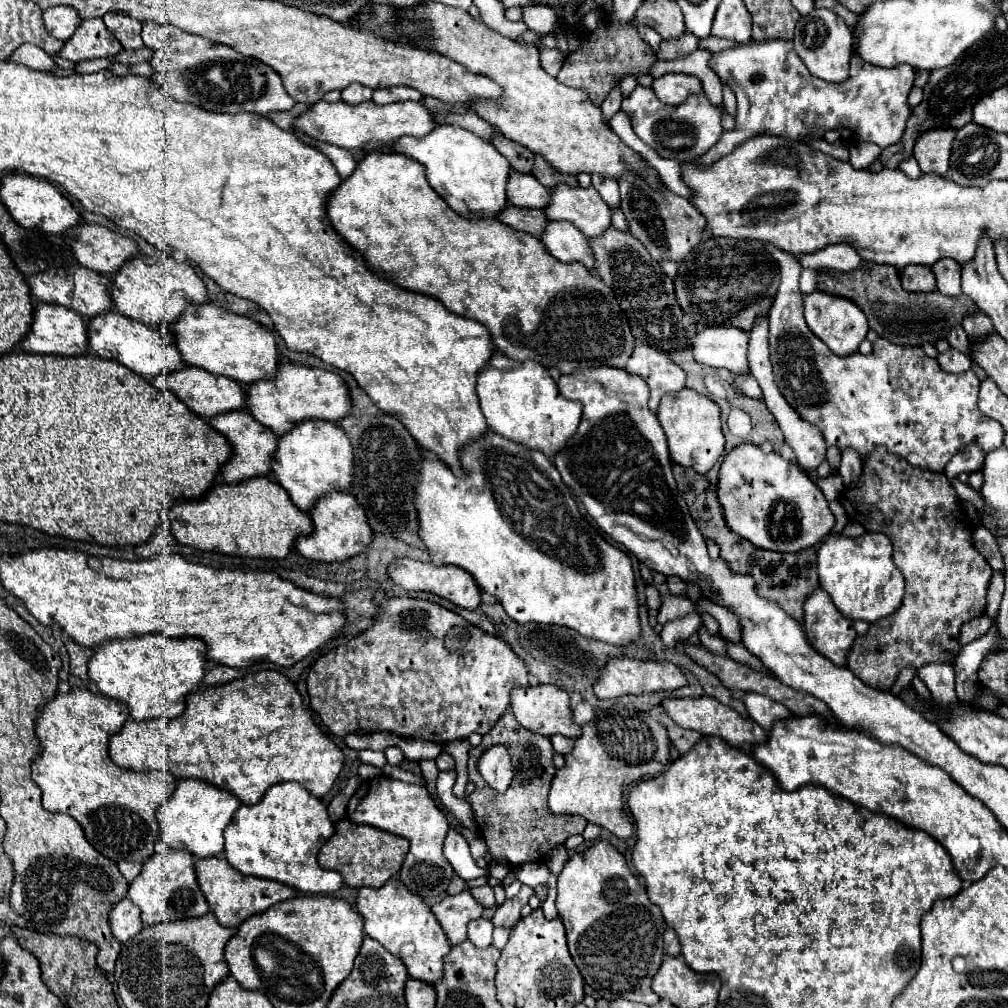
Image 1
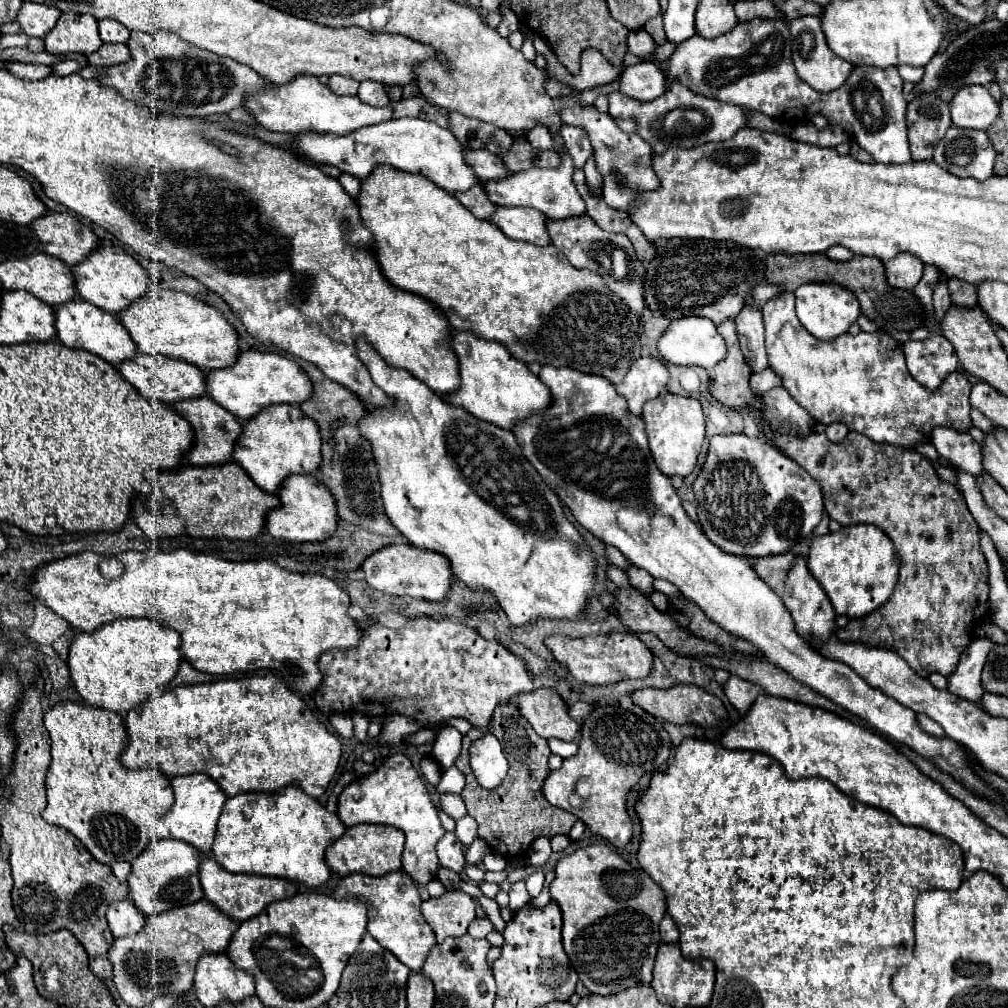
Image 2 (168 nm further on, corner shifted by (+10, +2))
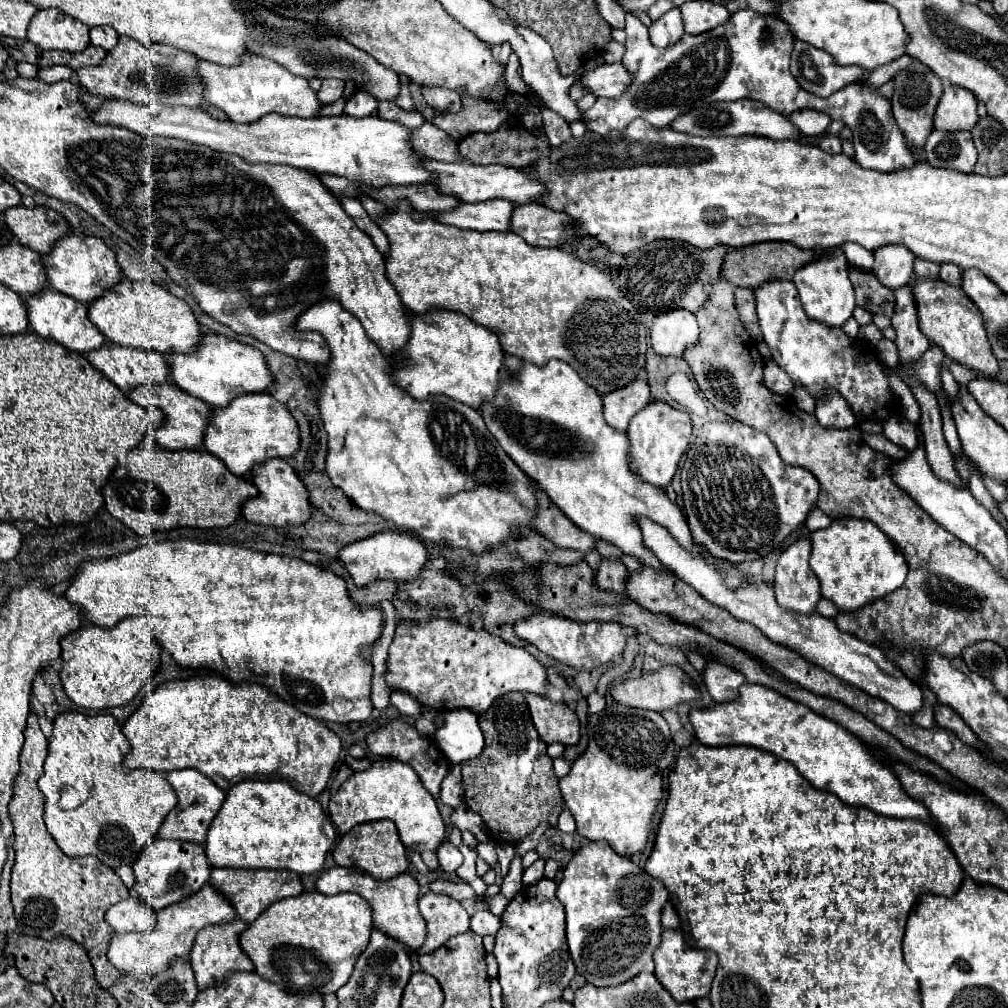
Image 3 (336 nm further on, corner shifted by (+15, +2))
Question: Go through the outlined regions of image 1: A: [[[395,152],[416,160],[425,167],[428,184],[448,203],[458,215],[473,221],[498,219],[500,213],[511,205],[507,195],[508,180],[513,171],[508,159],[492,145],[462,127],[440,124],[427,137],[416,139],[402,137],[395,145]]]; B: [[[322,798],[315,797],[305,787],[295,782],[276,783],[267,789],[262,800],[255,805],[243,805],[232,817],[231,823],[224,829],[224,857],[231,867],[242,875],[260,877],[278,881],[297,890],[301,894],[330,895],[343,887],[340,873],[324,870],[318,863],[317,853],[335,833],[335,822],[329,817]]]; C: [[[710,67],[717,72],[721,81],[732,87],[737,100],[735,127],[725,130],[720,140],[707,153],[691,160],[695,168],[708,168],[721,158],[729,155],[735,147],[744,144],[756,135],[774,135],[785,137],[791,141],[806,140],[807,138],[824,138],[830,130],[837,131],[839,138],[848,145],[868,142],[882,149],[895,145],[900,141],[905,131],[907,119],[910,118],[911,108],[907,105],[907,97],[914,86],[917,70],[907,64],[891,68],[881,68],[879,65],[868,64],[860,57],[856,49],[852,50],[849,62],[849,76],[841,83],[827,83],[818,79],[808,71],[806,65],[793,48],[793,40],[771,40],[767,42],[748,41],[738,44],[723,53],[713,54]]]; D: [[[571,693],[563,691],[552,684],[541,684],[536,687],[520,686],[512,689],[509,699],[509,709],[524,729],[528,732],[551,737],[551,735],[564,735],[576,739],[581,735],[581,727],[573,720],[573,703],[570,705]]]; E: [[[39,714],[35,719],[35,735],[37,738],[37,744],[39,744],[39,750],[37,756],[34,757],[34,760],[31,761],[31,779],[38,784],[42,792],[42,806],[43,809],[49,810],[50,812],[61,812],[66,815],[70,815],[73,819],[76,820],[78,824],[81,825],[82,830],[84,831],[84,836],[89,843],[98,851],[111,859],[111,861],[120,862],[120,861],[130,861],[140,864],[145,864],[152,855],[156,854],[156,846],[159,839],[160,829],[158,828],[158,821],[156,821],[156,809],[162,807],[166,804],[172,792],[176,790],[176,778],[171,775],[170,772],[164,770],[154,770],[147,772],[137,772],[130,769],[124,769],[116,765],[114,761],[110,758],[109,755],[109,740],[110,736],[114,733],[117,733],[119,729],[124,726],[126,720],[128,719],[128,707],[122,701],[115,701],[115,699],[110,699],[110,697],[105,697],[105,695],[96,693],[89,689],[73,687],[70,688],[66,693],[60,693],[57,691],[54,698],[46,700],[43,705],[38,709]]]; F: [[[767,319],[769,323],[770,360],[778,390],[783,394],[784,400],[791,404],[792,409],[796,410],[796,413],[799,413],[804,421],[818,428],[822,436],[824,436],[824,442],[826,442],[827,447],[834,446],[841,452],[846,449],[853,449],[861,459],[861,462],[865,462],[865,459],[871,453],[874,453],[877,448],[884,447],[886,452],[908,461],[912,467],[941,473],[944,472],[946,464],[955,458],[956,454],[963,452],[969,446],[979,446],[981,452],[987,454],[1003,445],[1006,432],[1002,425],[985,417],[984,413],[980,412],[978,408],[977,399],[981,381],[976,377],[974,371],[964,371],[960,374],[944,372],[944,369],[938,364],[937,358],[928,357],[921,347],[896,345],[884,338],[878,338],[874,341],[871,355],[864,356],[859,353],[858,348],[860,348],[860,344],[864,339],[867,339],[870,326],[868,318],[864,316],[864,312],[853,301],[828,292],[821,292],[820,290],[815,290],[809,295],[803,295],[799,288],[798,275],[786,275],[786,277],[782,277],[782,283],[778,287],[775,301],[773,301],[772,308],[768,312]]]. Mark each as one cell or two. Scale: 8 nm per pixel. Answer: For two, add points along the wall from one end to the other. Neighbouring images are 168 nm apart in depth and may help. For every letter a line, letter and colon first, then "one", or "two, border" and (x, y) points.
A: one
B: one
C: one
D: one
E: one
F: two, border (803, 295), (802, 314), (807, 326), (835, 354), (847, 356), (857, 352)

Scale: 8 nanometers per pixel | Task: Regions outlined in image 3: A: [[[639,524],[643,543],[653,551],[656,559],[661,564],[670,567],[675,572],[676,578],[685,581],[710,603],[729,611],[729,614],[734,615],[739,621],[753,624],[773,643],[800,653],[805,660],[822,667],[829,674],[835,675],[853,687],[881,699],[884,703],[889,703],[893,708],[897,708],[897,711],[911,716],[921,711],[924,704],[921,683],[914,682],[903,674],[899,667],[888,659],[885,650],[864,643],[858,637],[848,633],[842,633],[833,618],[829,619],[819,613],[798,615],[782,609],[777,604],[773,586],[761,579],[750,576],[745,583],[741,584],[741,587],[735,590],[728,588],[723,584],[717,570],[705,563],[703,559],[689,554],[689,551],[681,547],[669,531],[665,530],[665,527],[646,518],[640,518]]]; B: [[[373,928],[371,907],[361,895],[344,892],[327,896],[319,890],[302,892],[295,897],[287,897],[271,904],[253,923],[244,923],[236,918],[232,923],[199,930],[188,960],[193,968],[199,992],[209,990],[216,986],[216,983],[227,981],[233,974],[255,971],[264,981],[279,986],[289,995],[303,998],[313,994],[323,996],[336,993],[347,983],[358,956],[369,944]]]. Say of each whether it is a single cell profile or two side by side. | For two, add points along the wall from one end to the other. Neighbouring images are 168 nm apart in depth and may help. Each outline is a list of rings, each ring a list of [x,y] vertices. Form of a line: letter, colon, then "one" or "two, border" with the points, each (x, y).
A: one
B: two, border (248, 924), (240, 933), (238, 942), (255, 970)

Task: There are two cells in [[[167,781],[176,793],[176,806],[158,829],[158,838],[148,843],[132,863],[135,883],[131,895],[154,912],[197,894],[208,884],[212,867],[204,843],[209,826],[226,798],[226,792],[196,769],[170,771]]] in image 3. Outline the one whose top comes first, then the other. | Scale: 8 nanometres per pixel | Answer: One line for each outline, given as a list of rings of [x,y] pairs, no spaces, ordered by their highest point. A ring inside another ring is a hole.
[[[196,769],[170,771],[167,774],[167,781],[176,793],[177,803],[174,809],[165,817],[156,836],[166,840],[204,844],[209,826],[225,801],[226,792],[223,792],[215,782]]]
[[[156,838],[132,863],[132,870],[135,883],[131,895],[156,912],[197,894],[208,884],[212,867],[209,866],[204,844]]]

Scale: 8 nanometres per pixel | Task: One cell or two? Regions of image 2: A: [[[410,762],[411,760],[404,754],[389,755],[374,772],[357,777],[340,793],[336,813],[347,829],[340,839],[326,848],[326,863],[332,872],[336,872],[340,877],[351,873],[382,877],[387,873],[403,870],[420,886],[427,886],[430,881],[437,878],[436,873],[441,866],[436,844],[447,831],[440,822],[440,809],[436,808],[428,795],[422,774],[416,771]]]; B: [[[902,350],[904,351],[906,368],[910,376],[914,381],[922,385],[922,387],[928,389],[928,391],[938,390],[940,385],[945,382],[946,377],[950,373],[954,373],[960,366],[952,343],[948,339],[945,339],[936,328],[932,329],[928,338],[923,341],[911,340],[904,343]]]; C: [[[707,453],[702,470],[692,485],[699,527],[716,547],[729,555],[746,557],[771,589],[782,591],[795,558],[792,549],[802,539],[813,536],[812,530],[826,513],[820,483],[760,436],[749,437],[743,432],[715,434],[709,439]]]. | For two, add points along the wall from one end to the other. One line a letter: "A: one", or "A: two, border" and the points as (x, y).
A: two, border (346, 827), (358, 823), (375, 823), (399, 828), (404, 833), (400, 861), (403, 869)
B: one
C: two, border (791, 552), (781, 552), (779, 554), (749, 559)

